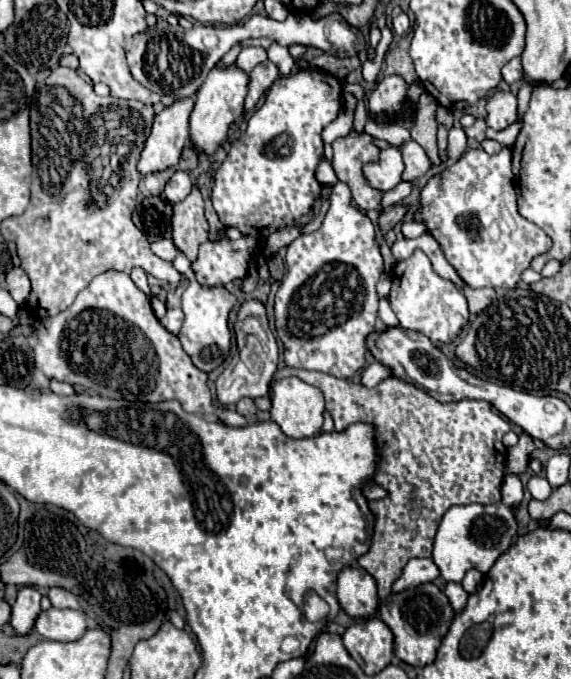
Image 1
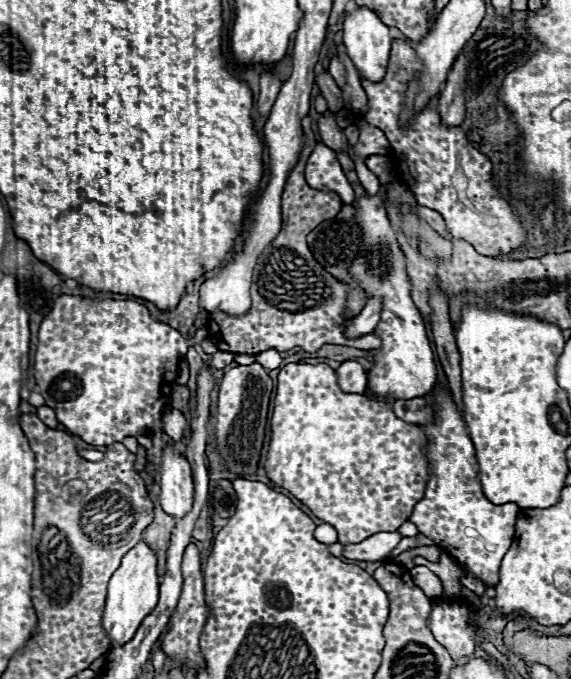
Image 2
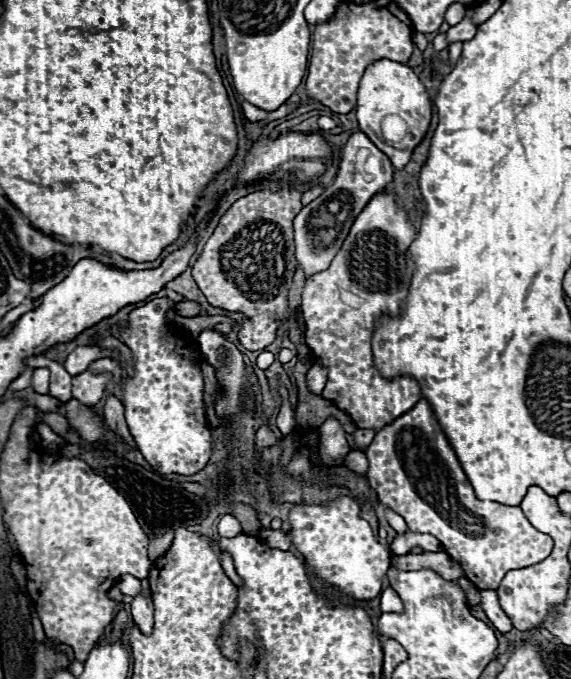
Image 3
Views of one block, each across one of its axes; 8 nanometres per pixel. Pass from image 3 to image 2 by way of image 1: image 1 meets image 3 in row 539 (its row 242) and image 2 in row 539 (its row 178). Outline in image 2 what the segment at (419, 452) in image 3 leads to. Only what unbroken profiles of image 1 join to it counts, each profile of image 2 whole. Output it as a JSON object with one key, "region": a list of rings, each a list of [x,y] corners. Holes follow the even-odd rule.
{"region":[[[436,384],[432,390],[432,406],[434,406],[434,420],[424,426],[428,444],[424,446],[424,454],[428,464],[434,470],[430,472],[430,480],[426,486],[426,494],[422,502],[414,506],[410,522],[416,524],[418,532],[430,538],[440,548],[454,548],[446,550],[462,570],[470,572],[474,578],[482,580],[486,586],[496,586],[500,576],[500,562],[508,552],[514,540],[514,524],[518,516],[516,504],[492,504],[480,488],[478,482],[478,464],[476,464],[476,450],[466,430],[466,422],[462,420],[450,388],[446,384]],[[472,528],[478,534],[466,534]]]}

